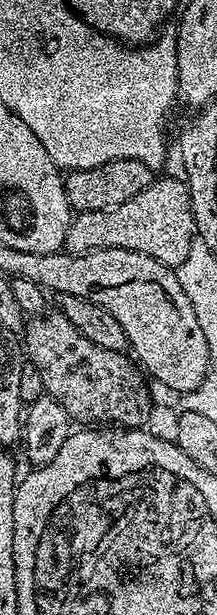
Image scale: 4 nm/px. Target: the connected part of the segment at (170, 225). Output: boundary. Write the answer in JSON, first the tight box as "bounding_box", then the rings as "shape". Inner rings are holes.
{"bounding_box":[65,177,195,267],"shape":[[[163,177],[160,181],[159,178],[152,180],[141,195],[133,195],[126,205],[92,213],[80,212],[71,222],[65,245],[72,253],[90,253],[92,249],[128,249],[149,255],[163,265],[178,267],[185,263],[185,255],[189,255],[195,240],[195,212],[186,180]],[[135,220],[143,221],[143,241],[139,241]]]}

